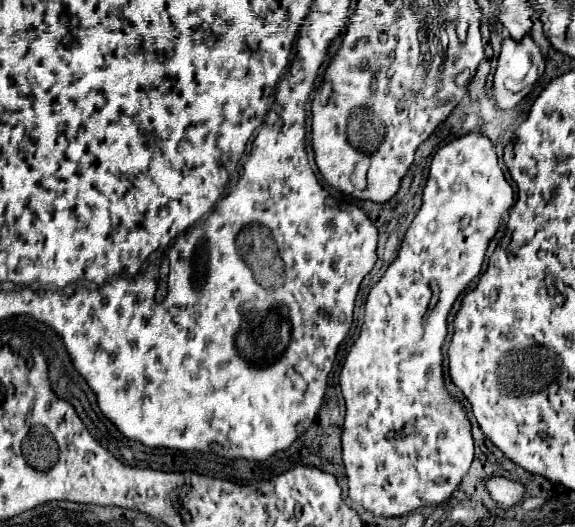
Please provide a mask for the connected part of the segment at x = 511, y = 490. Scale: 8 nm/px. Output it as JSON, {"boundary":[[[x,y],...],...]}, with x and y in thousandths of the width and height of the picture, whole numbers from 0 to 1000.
{"boundary":[[[852,903],[842,911],[842,926],[852,937],[856,953],[863,956],[863,964],[870,968],[887,968],[897,956],[904,956],[908,941],[911,941],[911,922],[890,911],[880,911],[873,903]]]}

